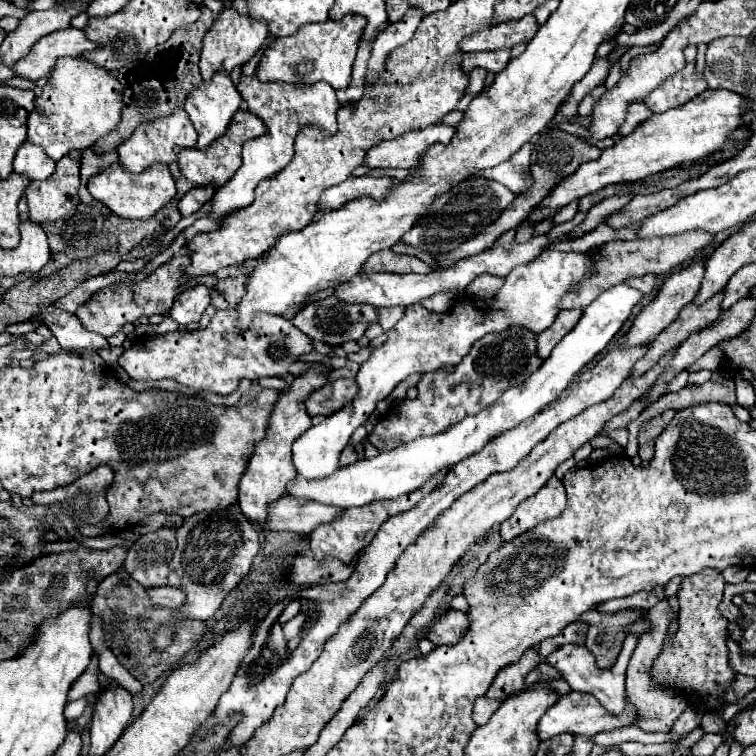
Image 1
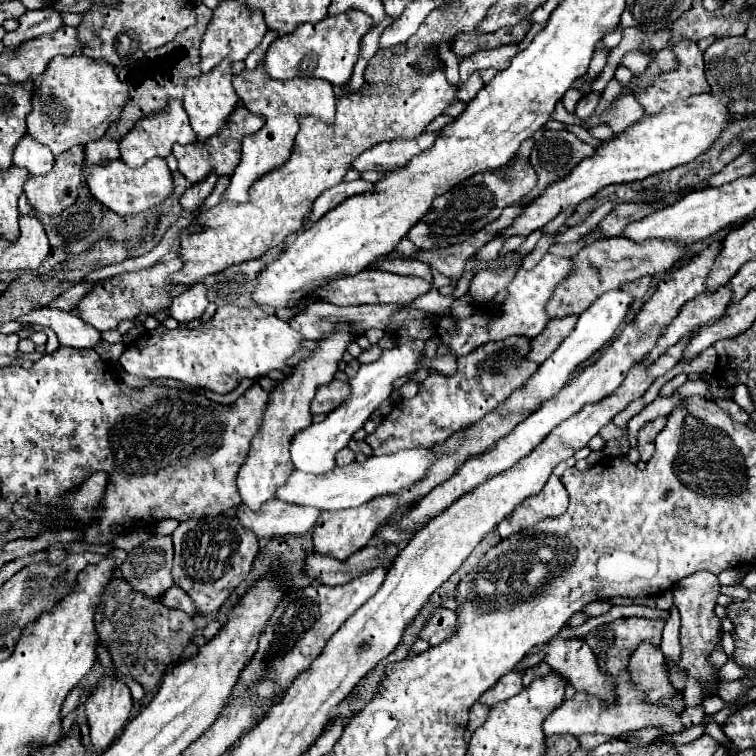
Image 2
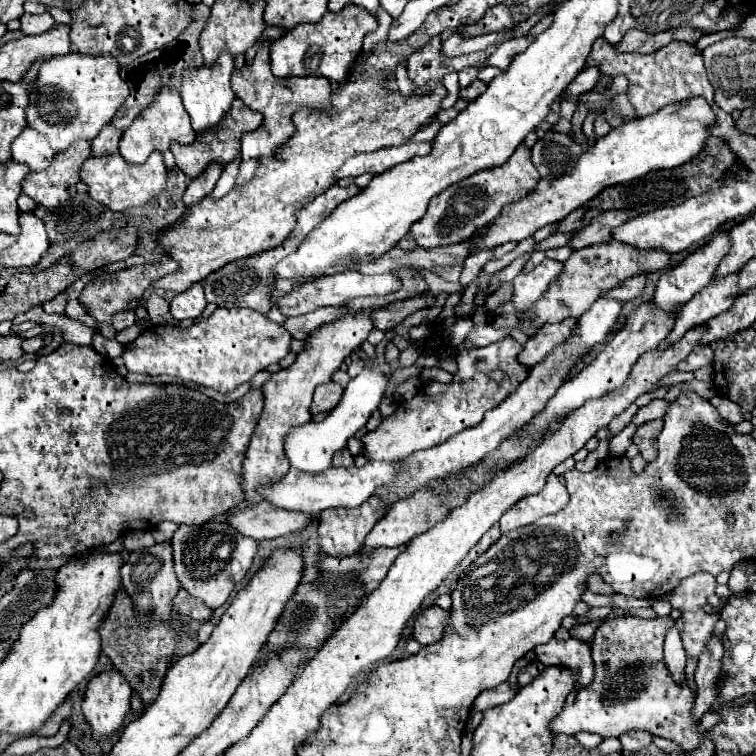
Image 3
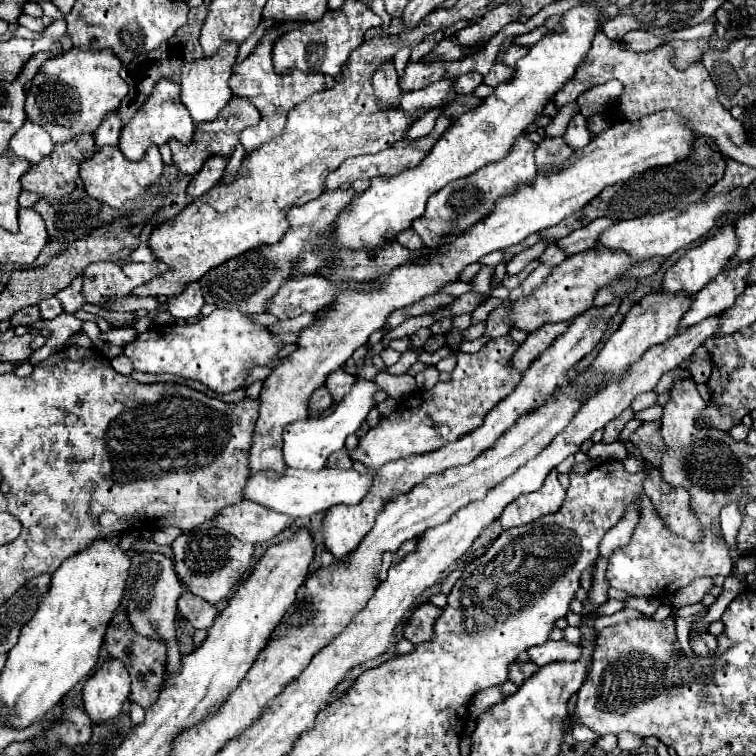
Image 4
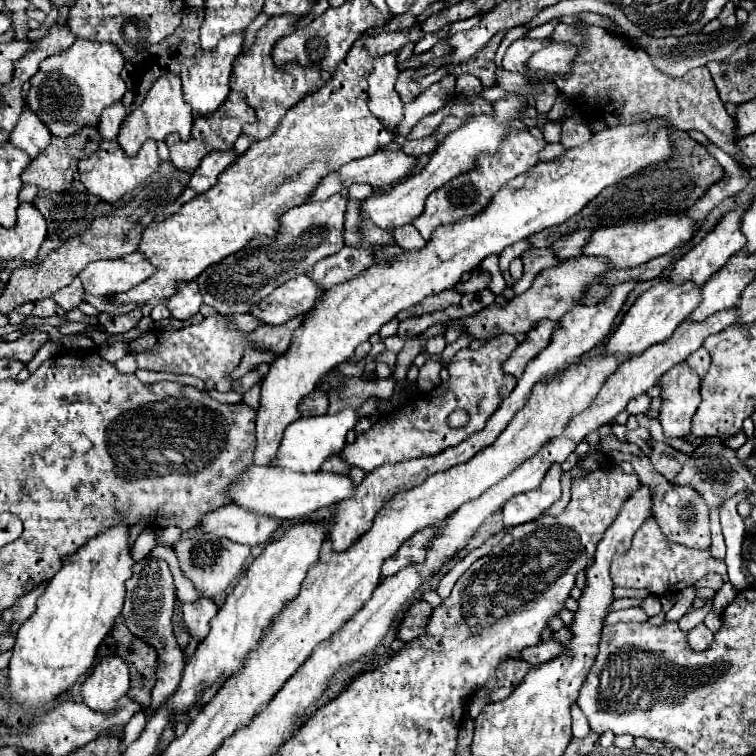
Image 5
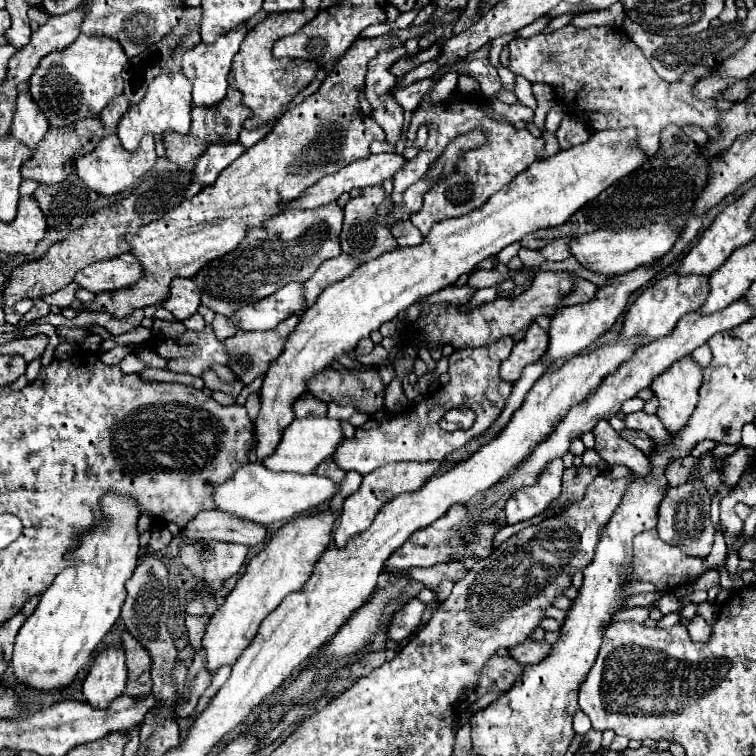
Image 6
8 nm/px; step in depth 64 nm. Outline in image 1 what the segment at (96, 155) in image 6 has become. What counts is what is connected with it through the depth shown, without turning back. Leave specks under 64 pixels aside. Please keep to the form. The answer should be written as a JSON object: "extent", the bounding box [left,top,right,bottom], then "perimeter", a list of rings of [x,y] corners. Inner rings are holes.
{"extent":[88,162,176,220],"perimeter":[[[116,162],[88,180],[88,192],[98,202],[108,206],[116,216],[144,220],[154,216],[162,206],[166,206],[174,198],[176,186],[166,164],[152,164],[140,174],[128,174],[128,170]]]}

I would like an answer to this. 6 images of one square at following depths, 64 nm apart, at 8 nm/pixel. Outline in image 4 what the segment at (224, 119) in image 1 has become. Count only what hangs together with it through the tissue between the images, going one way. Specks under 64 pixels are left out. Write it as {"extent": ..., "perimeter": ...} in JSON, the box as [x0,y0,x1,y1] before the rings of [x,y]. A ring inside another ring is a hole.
{"extent":[180,42,238,122],"perimeter":[[[224,42],[220,50],[208,58],[190,62],[182,68],[180,74],[180,86],[182,86],[182,104],[190,110],[194,122],[208,122],[216,118],[216,114],[226,106],[226,102],[232,98],[232,90],[228,86],[228,78],[232,74],[232,66],[236,62],[238,44],[236,42]]]}

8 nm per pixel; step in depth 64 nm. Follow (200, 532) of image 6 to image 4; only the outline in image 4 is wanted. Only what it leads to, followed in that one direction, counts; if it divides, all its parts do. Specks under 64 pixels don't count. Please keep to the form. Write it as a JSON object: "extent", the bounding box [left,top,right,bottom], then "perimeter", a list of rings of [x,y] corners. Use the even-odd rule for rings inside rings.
{"extent":[214,500,294,544],"perimeter":[[[242,500],[222,508],[214,520],[214,526],[232,534],[234,538],[240,538],[240,542],[258,544],[278,536],[292,524],[292,520],[294,518],[288,518],[286,514],[276,514],[264,506]]]}

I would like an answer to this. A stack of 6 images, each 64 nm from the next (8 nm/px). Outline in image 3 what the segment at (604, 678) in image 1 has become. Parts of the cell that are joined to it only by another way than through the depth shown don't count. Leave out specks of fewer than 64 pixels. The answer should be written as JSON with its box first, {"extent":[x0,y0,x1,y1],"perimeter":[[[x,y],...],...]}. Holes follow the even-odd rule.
{"extent":[534,638,594,686],"perimeter":[[[552,638],[544,646],[536,646],[534,654],[544,666],[568,666],[578,674],[578,686],[588,686],[594,678],[594,666],[590,646],[582,640],[556,640]]]}

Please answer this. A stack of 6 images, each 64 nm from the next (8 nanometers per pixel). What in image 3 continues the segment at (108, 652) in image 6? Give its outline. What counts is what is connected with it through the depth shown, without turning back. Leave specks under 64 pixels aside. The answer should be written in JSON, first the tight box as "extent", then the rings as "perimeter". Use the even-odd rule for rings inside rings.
{"extent":[82,666,130,738],"perimeter":[[[108,666],[88,682],[82,712],[94,728],[94,738],[110,736],[122,726],[130,710],[130,696],[130,684],[114,666]]]}

